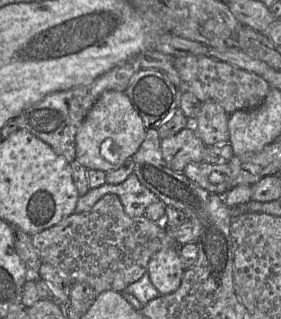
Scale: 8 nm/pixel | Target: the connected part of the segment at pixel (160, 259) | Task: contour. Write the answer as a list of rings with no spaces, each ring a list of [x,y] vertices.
[[[164,248],[156,252],[148,263],[147,273],[160,295],[176,291],[182,281],[183,268],[179,248]]]

